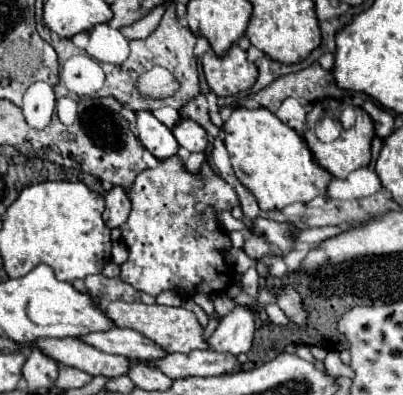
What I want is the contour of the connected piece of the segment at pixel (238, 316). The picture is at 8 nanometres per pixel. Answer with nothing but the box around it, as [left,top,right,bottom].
[208,306,254,356]

